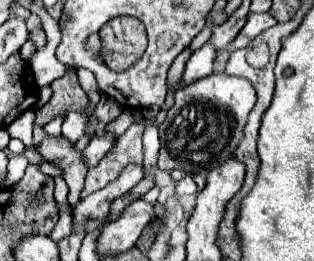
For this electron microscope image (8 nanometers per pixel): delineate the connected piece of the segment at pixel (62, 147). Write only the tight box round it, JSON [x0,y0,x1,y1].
[38,136,88,204]

